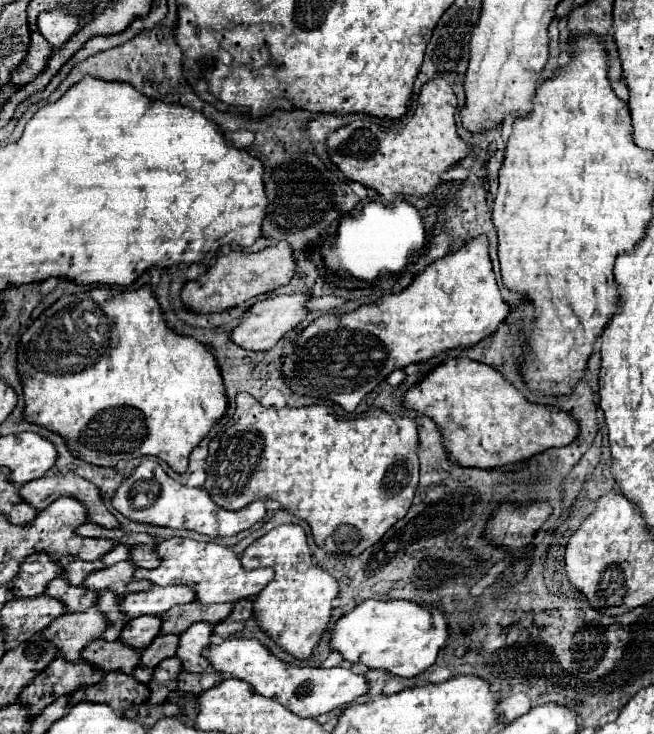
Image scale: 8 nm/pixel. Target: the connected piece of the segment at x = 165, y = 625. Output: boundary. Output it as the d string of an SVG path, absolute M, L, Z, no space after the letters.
M188 602L182 606L174 606L170 612L162 616L162 634L182 634L194 622L218 624L230 616L232 608L234 608L232 604L202 606L200 602Z

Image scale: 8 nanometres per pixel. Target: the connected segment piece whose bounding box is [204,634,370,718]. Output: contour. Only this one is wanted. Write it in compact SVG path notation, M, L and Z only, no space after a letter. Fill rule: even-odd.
M240 634L226 638L222 644L210 644L204 656L214 666L214 670L246 680L250 686L254 686L258 694L278 700L282 706L300 716L316 718L344 704L350 704L354 698L366 694L370 688L366 676L354 672L352 666L322 668L322 666L286 664L278 656L274 656L258 638L246 638Z

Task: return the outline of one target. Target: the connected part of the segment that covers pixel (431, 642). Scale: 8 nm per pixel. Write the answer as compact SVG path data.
M366 600L336 622L330 648L340 652L348 662L354 664L362 662L368 668L384 668L396 676L412 678L434 664L446 640L448 640L448 616L440 608L432 608L432 606L424 608L420 602L410 602L410 600Z

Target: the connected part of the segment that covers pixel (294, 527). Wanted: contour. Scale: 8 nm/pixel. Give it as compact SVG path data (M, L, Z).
M282 524L272 528L246 548L242 554L242 566L274 568L274 580L258 594L254 602L254 616L258 618L260 628L268 632L286 652L306 660L328 628L334 608L332 604L338 596L338 580L322 566L314 564L304 528L298 524Z

